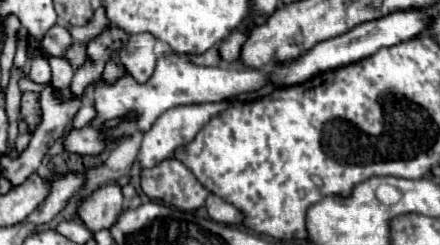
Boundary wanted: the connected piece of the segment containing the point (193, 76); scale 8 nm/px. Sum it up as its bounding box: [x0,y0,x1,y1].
[92,54,268,140]

